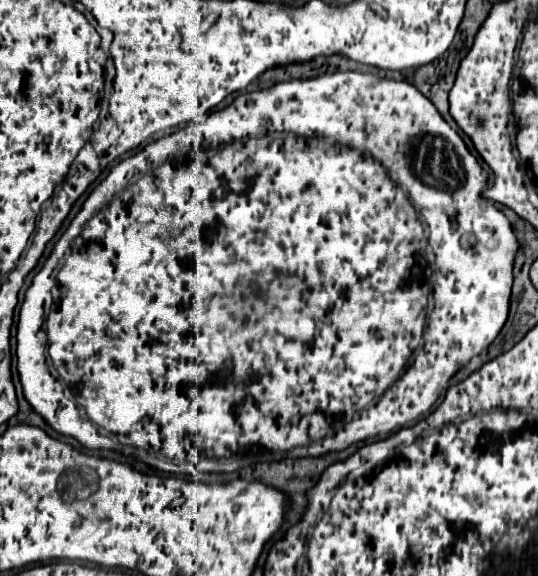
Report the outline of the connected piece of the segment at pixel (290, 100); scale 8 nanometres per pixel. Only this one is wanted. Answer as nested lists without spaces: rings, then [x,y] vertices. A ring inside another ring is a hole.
[[[346,71],[346,73],[334,73],[334,75],[322,75],[322,77],[315,77],[309,79],[294,79],[294,81],[286,81],[286,83],[278,83],[278,85],[272,85],[270,89],[264,89],[264,91],[254,91],[254,93],[244,93],[240,97],[234,99],[232,105],[228,105],[226,109],[222,111],[216,111],[216,113],[210,113],[208,119],[204,123],[188,123],[184,129],[168,135],[168,137],[162,137],[150,145],[146,145],[140,153],[120,161],[104,181],[100,181],[100,185],[88,195],[88,199],[84,201],[82,209],[80,209],[80,215],[76,215],[70,223],[70,229],[64,231],[64,235],[60,237],[60,241],[54,245],[52,249],[52,255],[46,259],[40,275],[36,275],[32,279],[32,285],[26,289],[26,297],[24,297],[24,303],[20,307],[20,321],[18,321],[18,333],[16,333],[16,357],[18,357],[18,375],[20,375],[20,383],[22,383],[22,391],[24,391],[24,397],[26,401],[30,403],[30,407],[44,417],[44,421],[54,429],[58,431],[60,435],[66,435],[66,437],[72,437],[76,439],[84,449],[112,449],[112,435],[116,435],[118,443],[122,445],[130,445],[130,447],[138,447],[138,449],[152,449],[152,451],[160,451],[164,457],[172,459],[172,461],[184,461],[184,459],[192,459],[192,463],[196,463],[196,459],[200,459],[196,463],[196,471],[208,471],[210,473],[210,463],[208,459],[232,459],[234,465],[236,465],[236,459],[242,463],[242,467],[248,467],[250,463],[258,461],[256,457],[276,457],[276,459],[286,459],[286,457],[296,457],[294,455],[294,449],[298,447],[298,457],[304,457],[304,455],[322,455],[322,447],[316,451],[316,447],[312,449],[310,445],[314,445],[316,441],[322,441],[326,437],[332,439],[332,447],[330,451],[342,451],[350,445],[356,445],[356,443],[371,439],[376,439],[383,435],[391,435],[401,427],[405,426],[406,423],[418,419],[422,413],[426,413],[434,403],[436,399],[440,397],[442,391],[448,389],[448,381],[464,367],[468,365],[468,361],[476,355],[480,355],[500,333],[500,329],[504,327],[506,319],[508,319],[508,307],[510,307],[510,289],[512,289],[512,269],[514,269],[514,257],[520,249],[520,243],[518,239],[514,237],[514,231],[512,231],[512,225],[510,221],[506,219],[506,215],[494,205],[494,201],[486,199],[482,193],[488,185],[488,173],[480,167],[480,163],[476,161],[476,157],[472,157],[472,153],[466,149],[462,137],[442,119],[442,115],[436,111],[436,107],[432,105],[430,99],[426,99],[414,85],[406,83],[406,81],[394,81],[394,79],[380,78],[376,75],[362,75],[362,73],[356,73],[356,71]],[[302,137],[332,137],[332,139],[342,139],[342,145],[346,147],[340,147],[340,143],[332,143],[332,139],[300,139]],[[244,227],[256,227],[256,231],[248,231],[248,239],[244,239]],[[422,257],[432,269],[433,274],[428,280],[428,277],[424,275],[424,267],[422,267]],[[430,284],[434,287],[438,284],[438,291],[436,291],[436,303],[434,303],[433,290],[430,290]],[[53,302],[48,315],[46,315],[46,331],[42,324],[44,323],[44,303]],[[432,323],[432,341],[424,341],[422,343],[422,335],[424,335],[424,329],[426,325]],[[46,347],[48,347],[48,355],[52,359],[52,367],[54,371],[58,373],[58,377],[54,377],[48,369],[48,363],[46,363]],[[64,389],[70,389],[72,397],[74,399],[66,399],[64,397]]]

